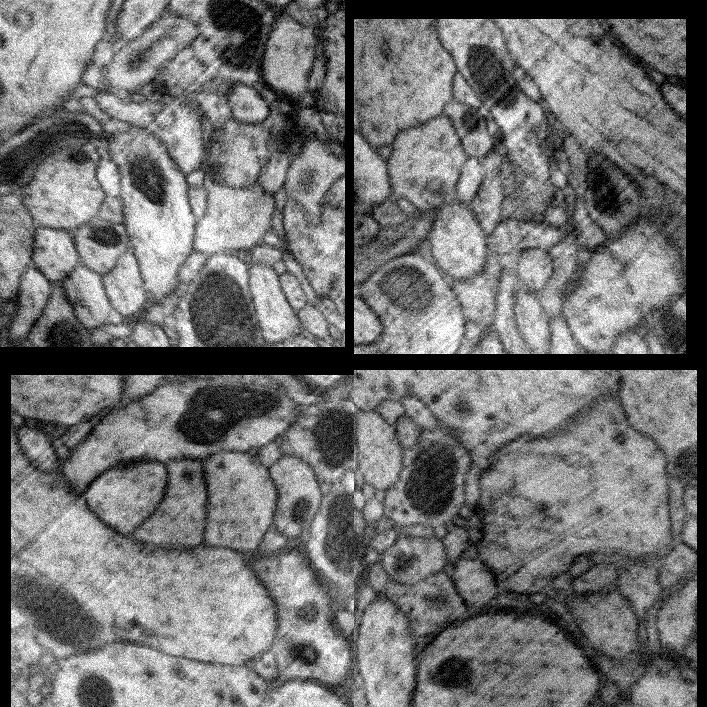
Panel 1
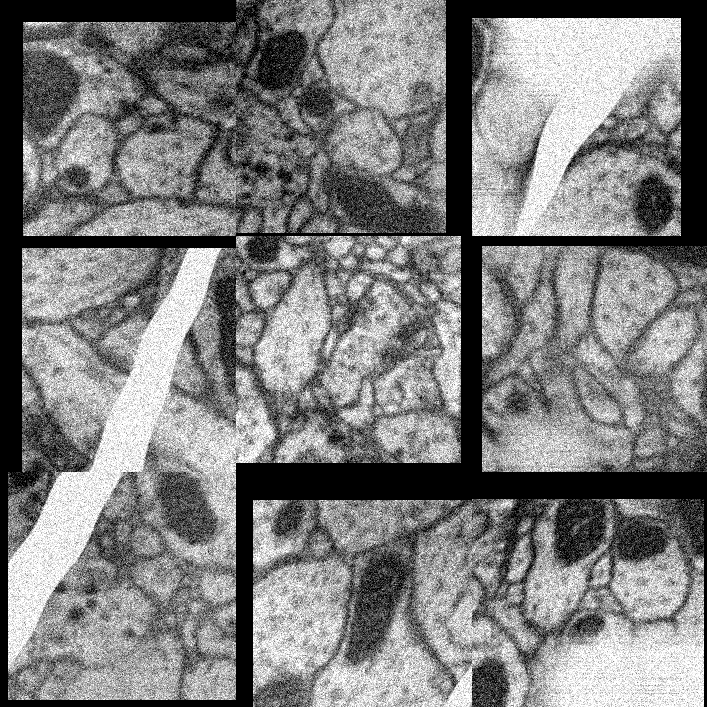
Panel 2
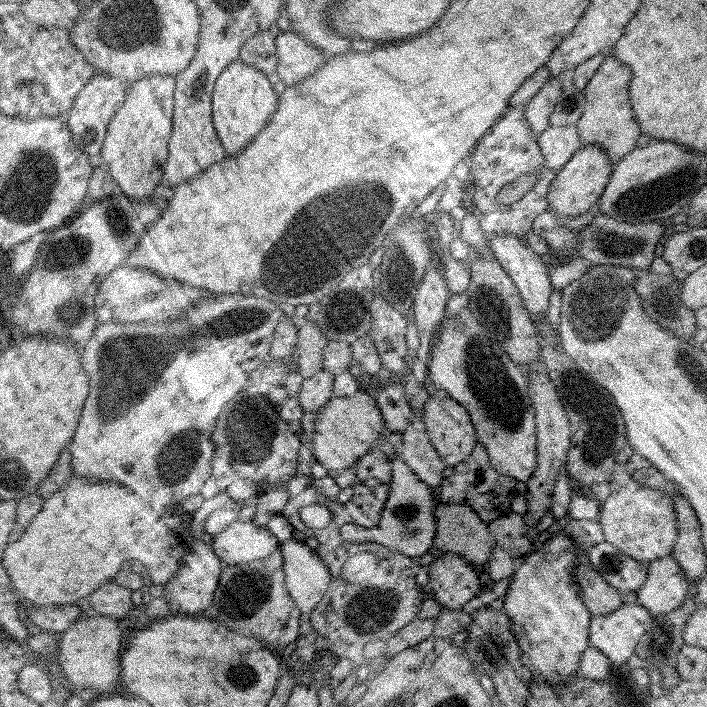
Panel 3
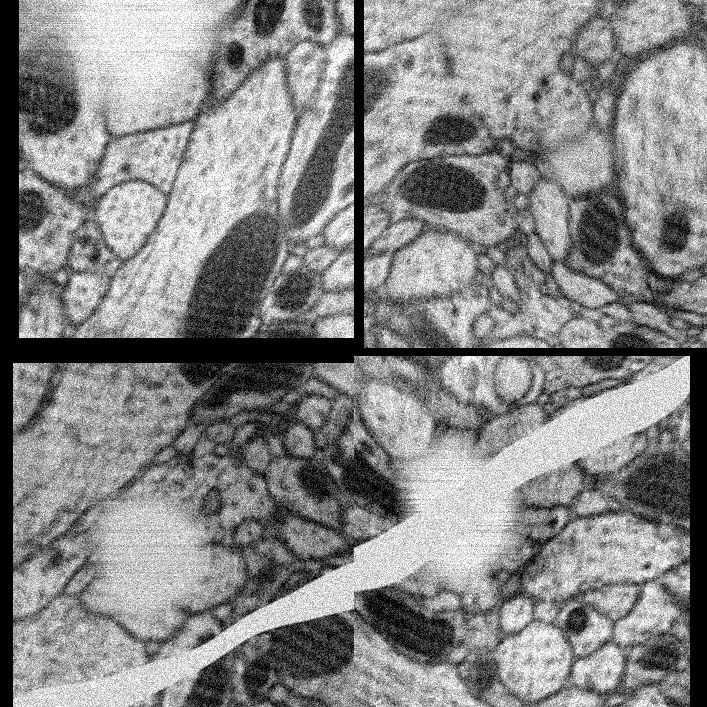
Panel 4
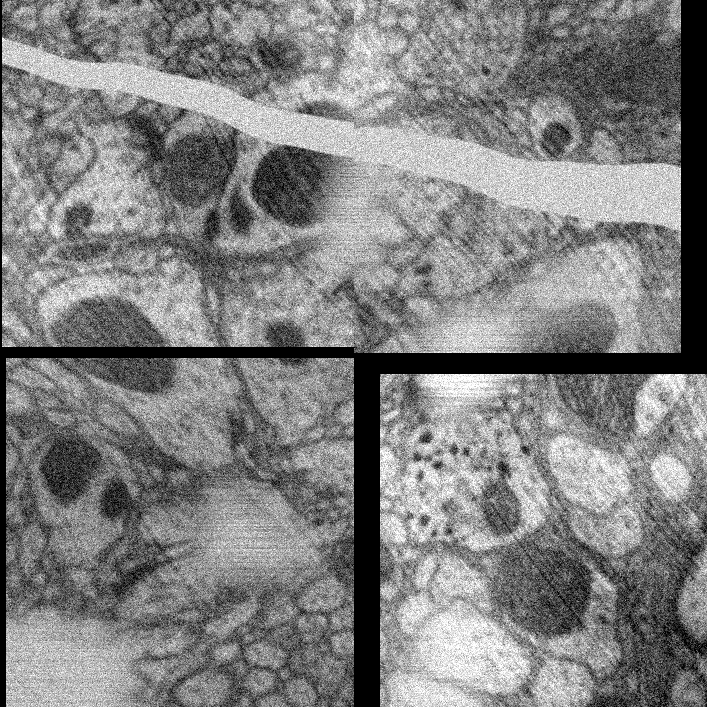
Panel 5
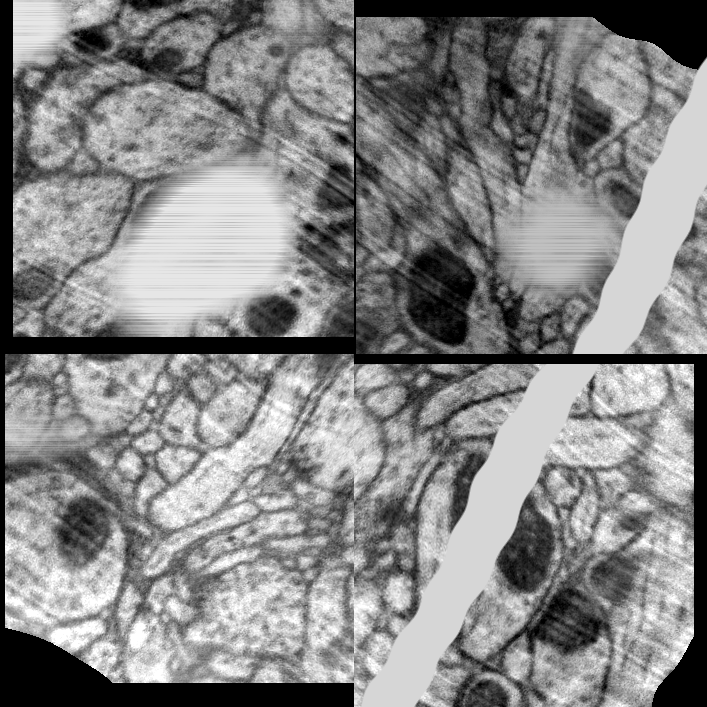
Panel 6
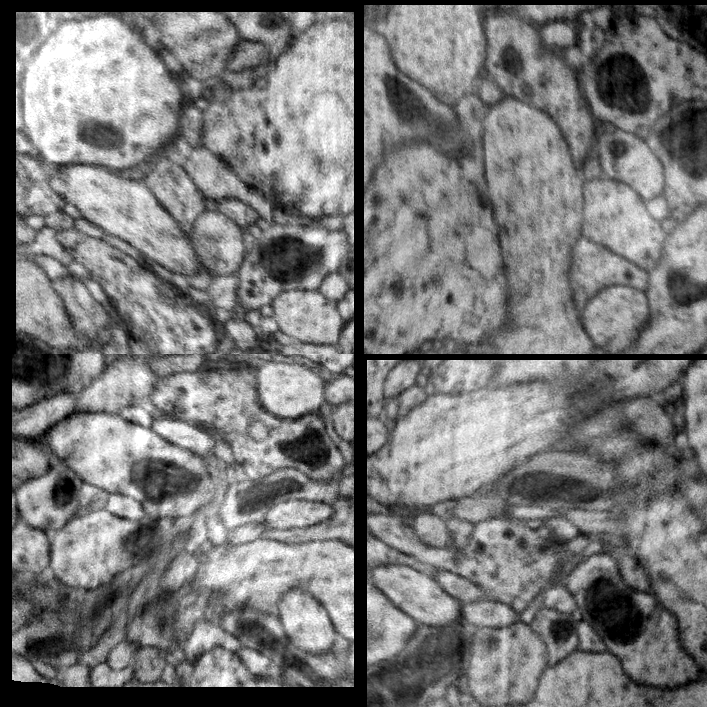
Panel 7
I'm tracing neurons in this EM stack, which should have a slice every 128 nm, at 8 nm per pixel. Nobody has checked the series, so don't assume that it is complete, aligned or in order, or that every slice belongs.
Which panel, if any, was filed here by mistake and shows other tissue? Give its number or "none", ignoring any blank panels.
5

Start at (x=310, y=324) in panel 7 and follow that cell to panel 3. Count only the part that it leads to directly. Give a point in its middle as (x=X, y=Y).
(x=348, y=428)

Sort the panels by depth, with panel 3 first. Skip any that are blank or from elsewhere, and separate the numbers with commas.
3, 4, 1, 7, 2, 6

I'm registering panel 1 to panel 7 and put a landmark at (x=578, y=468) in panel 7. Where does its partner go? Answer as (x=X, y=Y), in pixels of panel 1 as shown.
(x=623, y=157)

